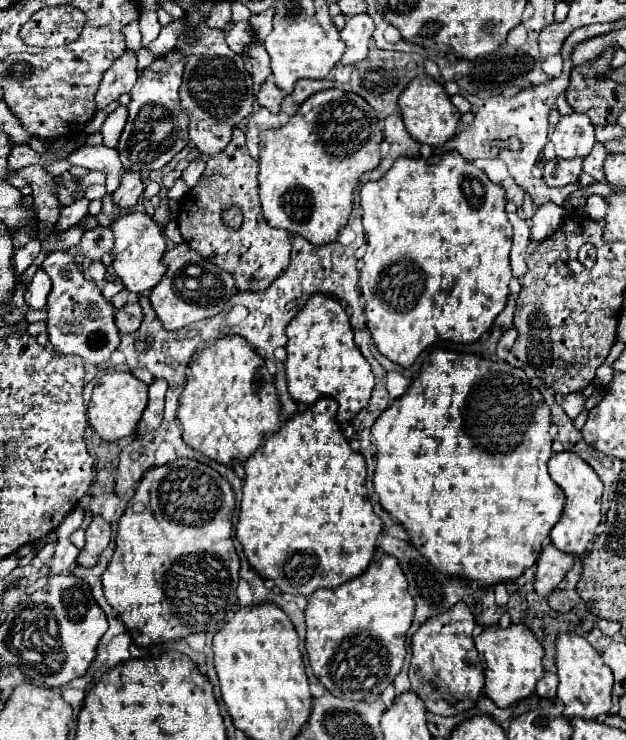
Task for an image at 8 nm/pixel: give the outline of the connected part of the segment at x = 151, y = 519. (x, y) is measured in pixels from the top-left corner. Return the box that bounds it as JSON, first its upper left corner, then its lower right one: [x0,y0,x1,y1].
[102,459,240,647]

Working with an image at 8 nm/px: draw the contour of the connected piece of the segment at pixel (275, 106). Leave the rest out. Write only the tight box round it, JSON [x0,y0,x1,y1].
[256,81,284,113]

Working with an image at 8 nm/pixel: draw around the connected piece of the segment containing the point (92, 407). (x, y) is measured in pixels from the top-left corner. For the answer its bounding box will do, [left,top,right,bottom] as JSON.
[88,371,148,443]

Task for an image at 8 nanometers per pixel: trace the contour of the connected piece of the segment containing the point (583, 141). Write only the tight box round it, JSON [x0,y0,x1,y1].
[548,113,594,159]

